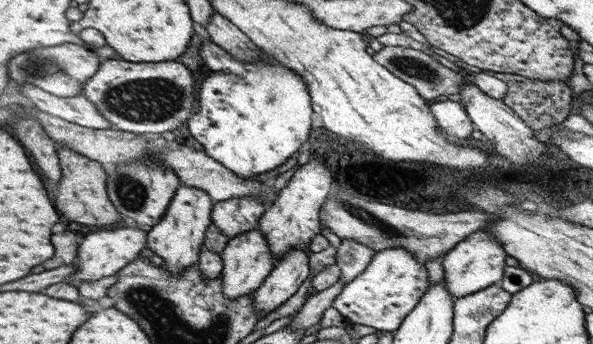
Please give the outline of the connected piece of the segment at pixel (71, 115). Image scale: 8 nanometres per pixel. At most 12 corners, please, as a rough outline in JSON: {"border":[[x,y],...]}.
{"border":[[29,83],[35,108],[89,129],[113,129],[81,94],[61,98]]}

